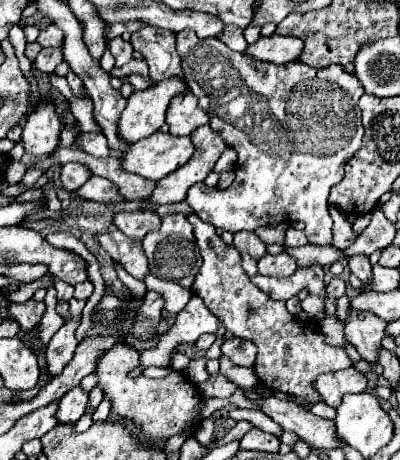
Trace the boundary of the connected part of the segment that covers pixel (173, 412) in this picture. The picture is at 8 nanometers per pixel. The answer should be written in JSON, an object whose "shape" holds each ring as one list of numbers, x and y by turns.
{"shape":[[116,343,106,355,98,361,98,387,104,389,104,395,112,399,112,413,132,419,136,425,142,427,144,433,152,437,172,437,176,433,182,433,186,425,198,425,198,401,202,401,202,395,198,393,198,387,184,375,184,371,174,371,162,379,148,379,144,375,140,377,128,377,132,369,138,367,140,351,126,343]]}

